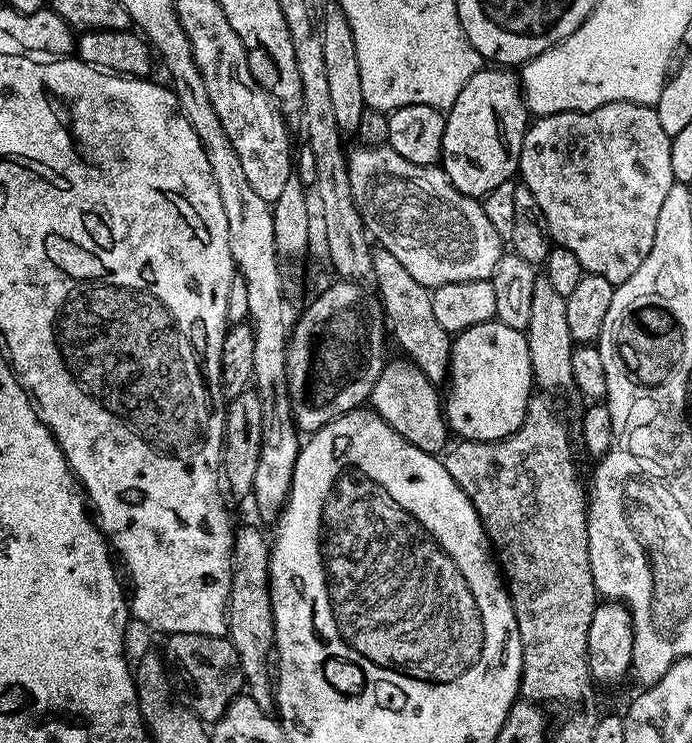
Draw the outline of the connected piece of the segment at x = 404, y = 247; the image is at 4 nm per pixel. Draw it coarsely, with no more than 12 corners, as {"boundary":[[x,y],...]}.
{"boundary":[[347,153],[367,234],[429,290],[491,280],[502,241],[443,167]]}

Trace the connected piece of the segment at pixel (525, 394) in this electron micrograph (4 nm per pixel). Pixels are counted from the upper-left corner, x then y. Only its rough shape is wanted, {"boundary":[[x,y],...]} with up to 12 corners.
{"boundary":[[499,320],[452,342],[460,440],[517,432],[534,395],[528,337]]}

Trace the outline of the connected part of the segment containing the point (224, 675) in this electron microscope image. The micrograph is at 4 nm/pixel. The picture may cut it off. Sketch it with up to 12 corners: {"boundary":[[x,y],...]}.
{"boundary":[[174,634],[162,655],[205,724],[245,687],[231,640]]}

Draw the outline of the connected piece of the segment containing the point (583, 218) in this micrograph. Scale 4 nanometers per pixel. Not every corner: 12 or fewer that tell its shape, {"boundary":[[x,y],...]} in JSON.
{"boundary":[[655,107],[533,119],[519,179],[585,273],[626,282],[673,178]]}

